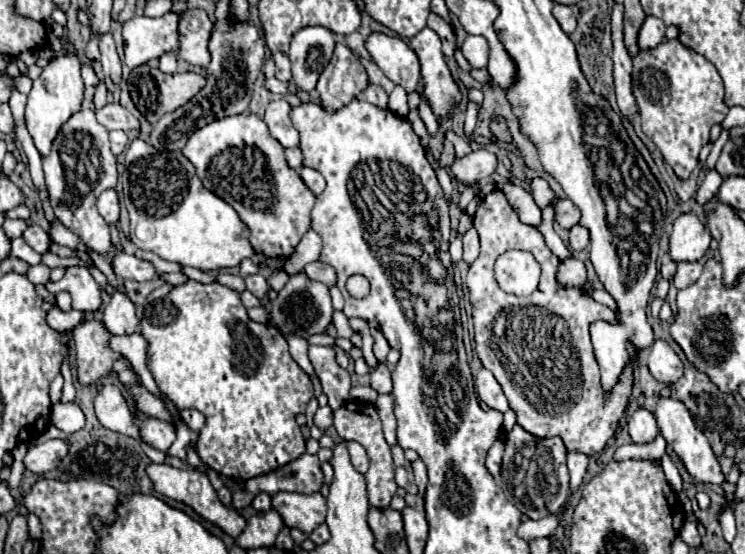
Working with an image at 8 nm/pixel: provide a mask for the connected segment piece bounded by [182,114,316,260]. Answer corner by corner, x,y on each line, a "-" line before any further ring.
236,114
210,122
208,126
196,130
192,138
188,138
182,154
194,164
202,184
238,212
242,222
250,228
250,244
256,252
278,260
288,260
294,254
298,242
310,230
310,212
316,196
312,194
312,190
308,190
308,186
304,186
300,174
288,166
284,146
280,146
280,142
270,136
268,126
262,118
258,118
256,114

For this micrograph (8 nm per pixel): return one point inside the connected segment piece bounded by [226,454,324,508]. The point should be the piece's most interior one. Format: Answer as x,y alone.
304,475

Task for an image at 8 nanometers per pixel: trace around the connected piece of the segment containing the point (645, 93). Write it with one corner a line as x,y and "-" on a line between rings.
678,38
666,40
656,48
640,50
634,58
632,90
640,108
642,132
650,136
680,180
688,180
698,164
702,146
710,140
710,128
728,114
724,104
724,86
718,70
696,50
684,46

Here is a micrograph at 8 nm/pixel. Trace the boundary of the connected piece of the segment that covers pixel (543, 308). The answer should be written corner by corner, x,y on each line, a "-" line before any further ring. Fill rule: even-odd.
494,190
486,194
476,210
474,226
480,234
480,256
474,264
470,264
466,284
470,290
470,302
472,302
472,316
474,316
474,342
476,342
476,354
484,368
488,368
498,384
502,386
510,408
518,416
518,424
530,432
536,438
552,438
560,436
564,440
566,450
576,450
588,456
600,454
606,446
606,442
614,436
620,418
624,416
624,408
628,404
630,392
632,392
632,380
634,380
634,366
628,362
628,370
620,374
616,386
606,392
600,382
600,370
596,366
596,358
592,354
592,342
588,338
590,324
596,320
604,322
616,322
616,312
610,310
604,304
598,304
590,296
584,294
582,288
564,288
556,280
556,272
560,266
560,258
554,256
544,236
528,224
522,224
518,220
516,210
508,204
506,194
502,190
-
506,250
526,250
532,252
534,258
542,266
542,278
536,292
532,292
528,298
518,298
512,294
506,294
500,290
496,278
494,278
494,262
500,254

